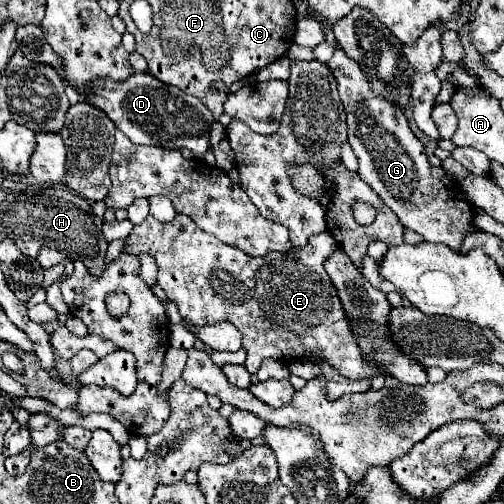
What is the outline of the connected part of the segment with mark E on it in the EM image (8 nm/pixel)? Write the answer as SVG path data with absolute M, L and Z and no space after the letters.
M178 214L172 222L158 222L154 216L148 216L142 224L134 226L127 242L124 252L137 256L144 252L156 260L156 284L160 284L160 288L168 294L168 300L178 306L178 312L184 320L192 322L194 326L228 320L242 332L242 346L248 352L246 370L250 374L256 374L264 358L292 362L312 356L312 350L316 348L322 350L324 360L330 360L330 364L342 370L342 374L348 378L372 378L376 374L374 366L368 364L366 356L362 356L354 336L350 336L350 326L346 314L342 312L336 288L324 270L326 256L336 248L334 238L328 232L310 236L306 246L290 248L288 254L270 252L262 258L252 258L234 246L218 242L214 236L202 232L188 216Z

